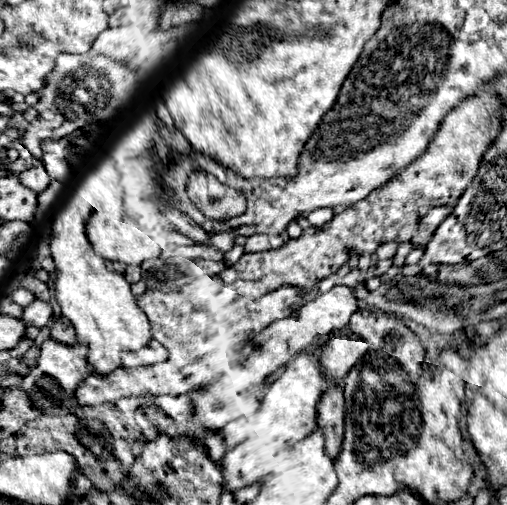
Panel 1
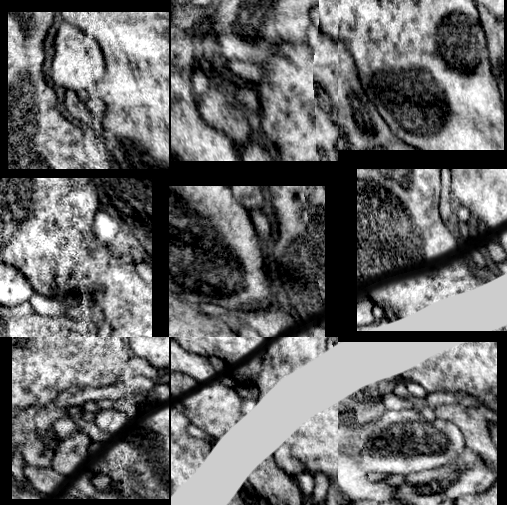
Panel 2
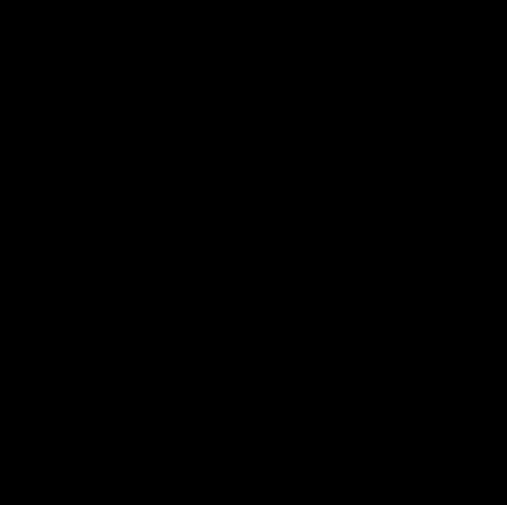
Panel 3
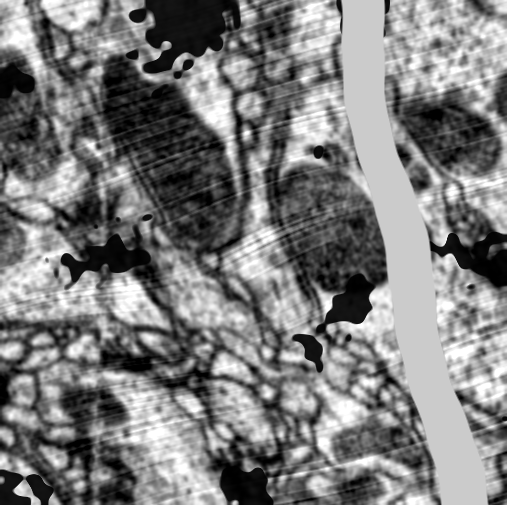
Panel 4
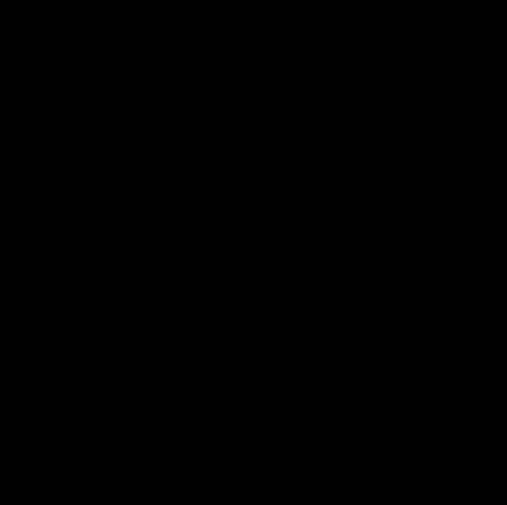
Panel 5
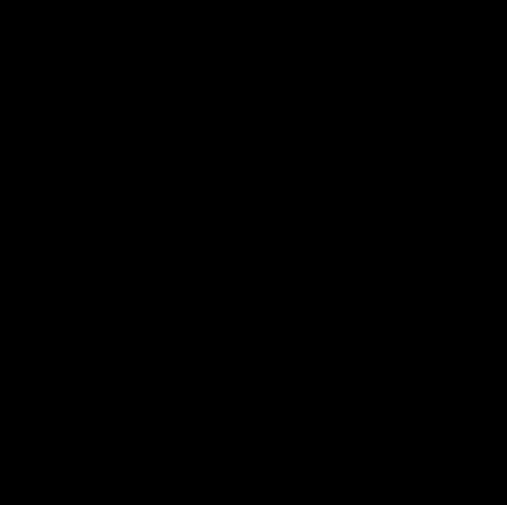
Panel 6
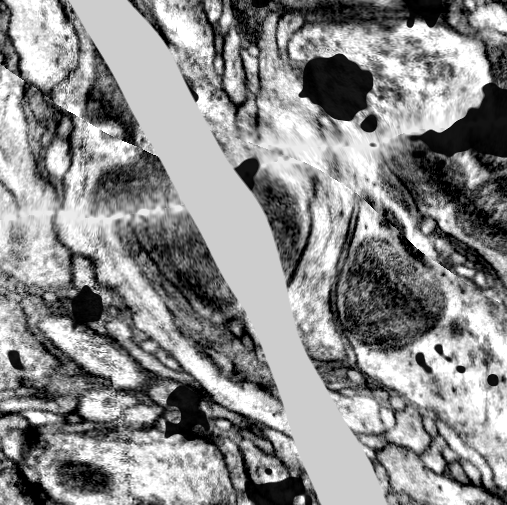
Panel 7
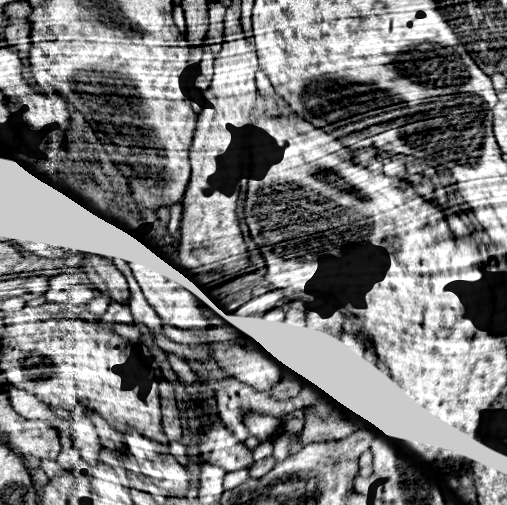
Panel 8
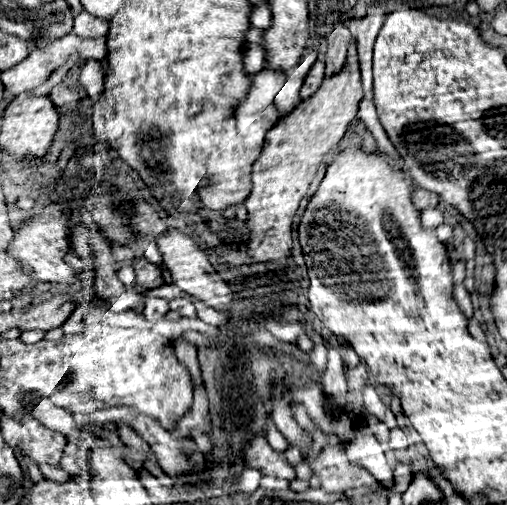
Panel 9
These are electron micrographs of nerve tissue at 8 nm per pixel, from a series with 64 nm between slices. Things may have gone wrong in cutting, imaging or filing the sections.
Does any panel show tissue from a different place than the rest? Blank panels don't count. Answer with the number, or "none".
1

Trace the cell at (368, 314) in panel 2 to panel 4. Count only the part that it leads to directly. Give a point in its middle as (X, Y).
(341, 356)

